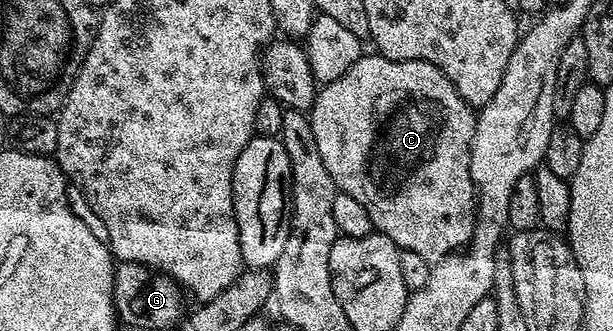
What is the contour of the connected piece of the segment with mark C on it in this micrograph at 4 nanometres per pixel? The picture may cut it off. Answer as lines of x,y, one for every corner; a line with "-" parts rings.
380,53
372,54
362,54
361,59
355,61
355,65
347,69
347,73
343,73
343,77
324,84
318,90
308,112
309,124
315,133
315,141
319,144
323,165
327,165
327,173
331,173
331,181
335,181
338,192
355,197
355,201
359,201
359,205
367,209
367,217
371,217
374,228
380,234
391,237
397,248
419,253
419,257
423,257
432,265
450,253
462,250
473,236
473,222
477,220
477,193
471,181
471,145
477,117
474,108
470,107
467,101
463,101
463,97
459,97
455,85
451,85
449,78
435,65
418,59
388,59

